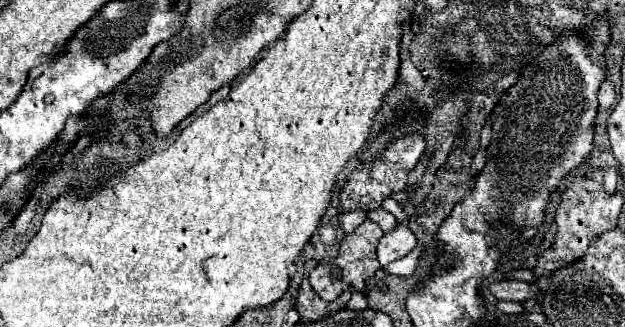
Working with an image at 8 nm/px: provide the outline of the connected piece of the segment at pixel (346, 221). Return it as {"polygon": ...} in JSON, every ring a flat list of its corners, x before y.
{"polygon":[[348,212,348,214,342,214,340,220,340,228,350,234,352,232,352,226,358,226,362,220,366,220,366,212]]}

